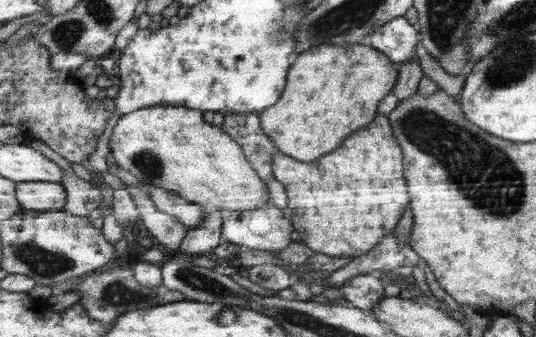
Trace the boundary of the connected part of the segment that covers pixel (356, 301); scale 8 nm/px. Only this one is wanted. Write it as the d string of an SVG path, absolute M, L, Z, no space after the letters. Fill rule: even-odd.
M374 273L357 275L341 288L351 305L365 311L373 311L375 304L385 298L384 281Z

